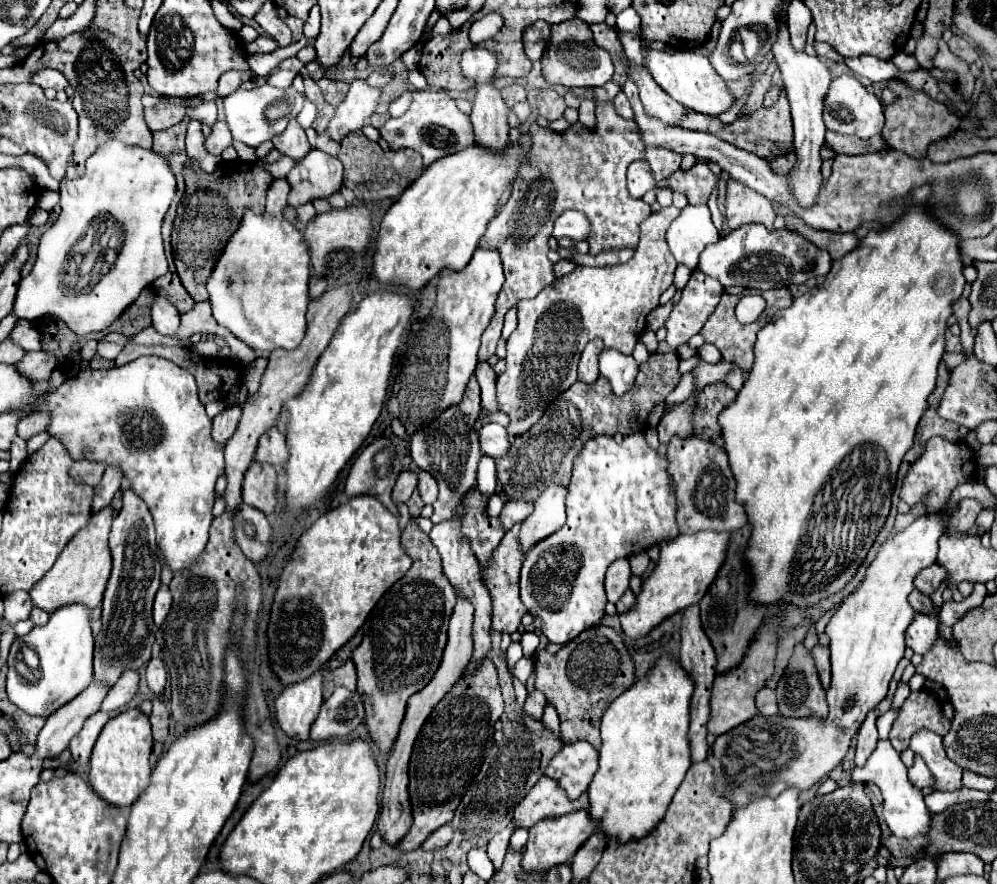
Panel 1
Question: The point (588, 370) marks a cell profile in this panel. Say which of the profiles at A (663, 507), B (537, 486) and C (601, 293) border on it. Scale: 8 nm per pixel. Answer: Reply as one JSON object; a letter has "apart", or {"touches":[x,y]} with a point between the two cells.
{"A":"apart","B":{"touches":[588,383]},"C":{"touches":[583,350]}}

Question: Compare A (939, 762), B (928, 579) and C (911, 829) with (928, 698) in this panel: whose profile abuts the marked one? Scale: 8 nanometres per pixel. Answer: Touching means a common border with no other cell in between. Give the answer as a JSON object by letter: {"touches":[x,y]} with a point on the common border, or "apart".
{"A":{"touches":[925,729]},"B":"apart","C":{"touches":[894,747]}}

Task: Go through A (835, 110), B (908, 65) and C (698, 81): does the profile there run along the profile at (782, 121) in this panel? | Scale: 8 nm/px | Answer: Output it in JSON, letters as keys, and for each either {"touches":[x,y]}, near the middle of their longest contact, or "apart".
{"A":"apart","B":"apart","C":{"touches":[701,113]}}

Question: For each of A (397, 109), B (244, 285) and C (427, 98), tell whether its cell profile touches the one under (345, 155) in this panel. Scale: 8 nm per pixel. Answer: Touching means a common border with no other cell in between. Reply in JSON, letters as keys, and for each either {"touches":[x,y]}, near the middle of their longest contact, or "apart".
{"A":"apart","B":"apart","C":{"touches":[411,149]}}

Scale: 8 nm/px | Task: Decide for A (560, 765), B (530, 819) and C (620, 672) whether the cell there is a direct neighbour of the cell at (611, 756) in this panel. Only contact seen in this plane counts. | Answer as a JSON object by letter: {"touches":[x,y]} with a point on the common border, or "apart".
{"A":{"touches":[594,773]},"B":{"touches":[588,801]},"C":{"touches":[605,710]}}

